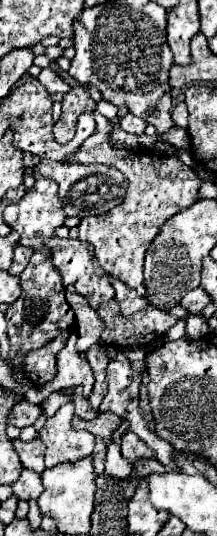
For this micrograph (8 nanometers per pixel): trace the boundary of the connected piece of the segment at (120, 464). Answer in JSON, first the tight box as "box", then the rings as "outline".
{"box":[106,420,132,480],"outline":[[[122,420],[120,428],[112,434],[112,442],[108,444],[108,458],[106,458],[106,476],[112,476],[116,480],[130,480],[132,474],[132,464],[120,454],[120,440],[122,432],[128,430],[128,422]]]}

